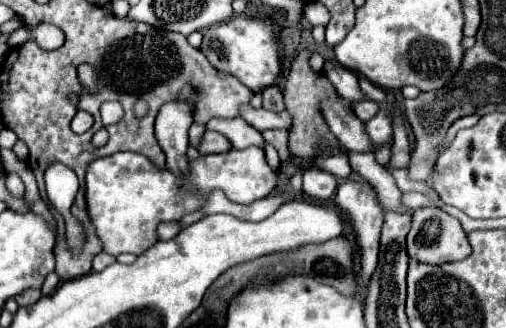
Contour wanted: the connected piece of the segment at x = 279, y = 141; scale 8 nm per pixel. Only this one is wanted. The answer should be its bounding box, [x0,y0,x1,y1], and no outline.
[262,131,292,163]

